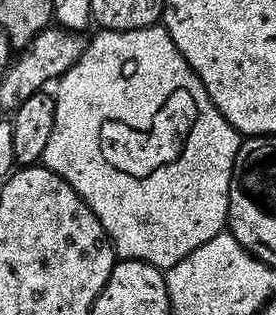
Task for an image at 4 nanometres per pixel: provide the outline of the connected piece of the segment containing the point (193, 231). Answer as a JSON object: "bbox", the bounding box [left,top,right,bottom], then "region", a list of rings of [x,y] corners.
{"bbox":[41,25,241,269],"region":[[[156,25],[132,31],[100,30],[95,34],[99,35],[89,39],[84,46],[82,57],[54,84],[55,124],[53,134],[49,136],[49,145],[45,145],[41,163],[42,166],[61,176],[82,197],[85,205],[93,209],[97,221],[101,221],[105,233],[111,238],[111,244],[114,245],[119,259],[145,261],[154,267],[166,269],[177,265],[181,257],[189,257],[189,253],[193,253],[197,245],[205,245],[209,237],[217,237],[217,233],[221,233],[227,227],[229,185],[233,177],[233,165],[239,152],[241,136],[217,109],[217,105],[213,105],[205,85],[201,85],[197,73],[193,73],[185,57],[181,57],[166,27]]]}

